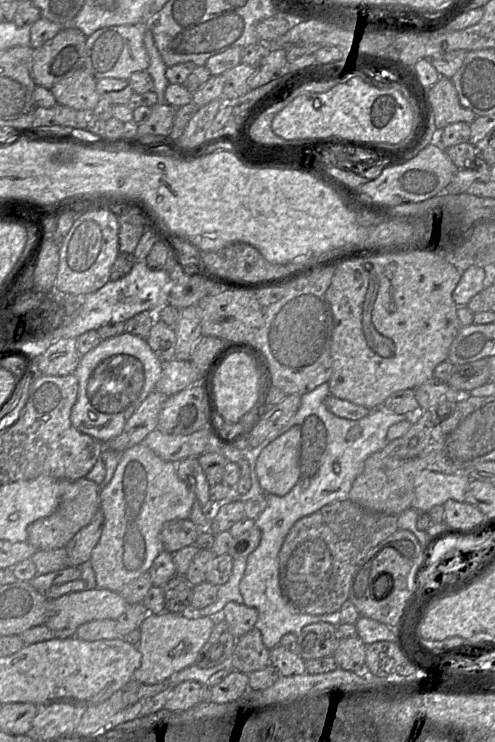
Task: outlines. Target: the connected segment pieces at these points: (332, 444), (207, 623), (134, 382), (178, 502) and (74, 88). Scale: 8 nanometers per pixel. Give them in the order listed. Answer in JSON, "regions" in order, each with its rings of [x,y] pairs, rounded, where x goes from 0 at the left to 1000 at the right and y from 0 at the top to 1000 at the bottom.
{"regions":[[[[653,516],[628,528],[608,532],[606,549],[598,558],[566,578],[549,582],[533,594],[513,604],[501,604],[491,609],[491,616],[501,621],[505,631],[507,658],[495,666],[483,666],[475,656],[463,662],[461,670],[453,678],[483,674],[495,677],[511,670],[535,670],[535,663],[527,658],[515,636],[515,628],[527,608],[549,594],[566,589],[592,574],[608,574],[606,593],[606,619],[604,619],[604,647],[596,655],[574,668],[537,666],[537,683],[527,693],[515,699],[515,710],[527,716],[527,728],[519,739],[499,751],[499,760],[493,775],[485,783],[483,794],[491,805],[491,813],[497,817],[511,818],[521,825],[521,833],[515,840],[529,857],[535,872],[547,877],[564,869],[568,860],[582,853],[604,857],[608,849],[624,841],[640,838],[659,838],[671,842],[685,842],[687,825],[657,829],[624,829],[592,825],[574,811],[566,802],[566,775],[564,775],[564,748],[572,730],[586,716],[588,710],[608,698],[634,691],[646,685],[675,675],[703,673],[705,663],[717,646],[731,637],[739,619],[754,611],[770,606],[782,598],[782,581],[786,575],[820,563],[838,559],[800,558],[772,549],[747,551],[749,555],[725,565],[707,566],[683,562],[669,557],[657,547],[657,538],[667,532],[663,516]]],[[[339,823],[301,826],[281,844],[285,854],[279,876],[285,880],[285,896],[271,904],[267,916],[291,922],[317,922],[392,896],[434,841],[436,833],[426,830],[378,833],[368,826]]],[[[253,446],[242,451],[204,458],[192,469],[162,480],[149,501],[158,511],[158,532],[141,558],[145,573],[204,597],[238,588],[255,567],[299,531],[313,526],[327,497],[329,488],[315,480],[293,456]]],[[[279,597],[244,611],[224,648],[204,655],[200,662],[210,706],[202,726],[180,753],[192,772],[196,791],[240,798],[255,787],[297,771],[311,753],[331,741],[323,728],[329,708],[347,701],[382,699],[394,668],[360,642],[356,625],[329,620],[289,597]]],[[[166,92],[111,113],[101,123],[117,140],[152,150],[188,148],[202,133],[194,111],[182,98]]]]}

